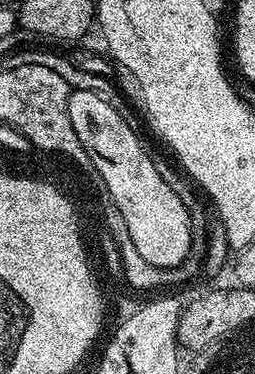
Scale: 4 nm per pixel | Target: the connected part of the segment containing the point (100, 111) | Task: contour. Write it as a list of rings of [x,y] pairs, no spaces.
[[[73,90],[67,100],[67,116],[71,116],[71,124],[83,149],[90,156],[91,163],[104,186],[107,198],[114,202],[115,210],[123,214],[127,229],[131,234],[132,243],[148,264],[156,266],[180,266],[189,254],[192,242],[192,226],[187,208],[183,201],[175,194],[153,163],[154,155],[145,151],[141,138],[129,127],[129,118],[120,114],[107,100],[95,96],[95,92],[86,90]]]

